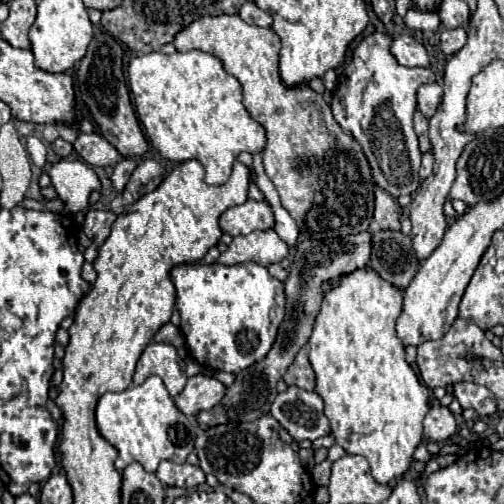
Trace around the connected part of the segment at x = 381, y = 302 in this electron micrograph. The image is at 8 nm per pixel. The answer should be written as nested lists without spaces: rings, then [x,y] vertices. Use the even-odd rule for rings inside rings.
[[[365,266],[365,268],[359,268],[359,270],[353,270],[349,274],[343,274],[339,276],[337,280],[329,280],[323,284],[323,302],[321,302],[321,310],[319,314],[315,316],[315,324],[313,324],[313,332],[311,332],[311,338],[309,338],[309,362],[315,370],[315,376],[317,376],[317,386],[315,386],[315,392],[323,398],[325,402],[325,414],[327,418],[331,420],[331,434],[335,436],[337,444],[343,446],[347,450],[347,454],[359,454],[359,456],[365,456],[367,462],[371,464],[371,474],[373,478],[379,482],[379,484],[391,484],[395,480],[399,480],[411,466],[411,460],[413,460],[413,450],[421,444],[423,440],[423,418],[429,410],[427,406],[427,400],[429,400],[429,390],[425,384],[419,382],[417,374],[413,372],[413,368],[407,364],[405,360],[405,346],[403,342],[397,338],[395,334],[395,320],[399,318],[403,310],[403,290],[399,290],[395,284],[383,280],[373,268]]]

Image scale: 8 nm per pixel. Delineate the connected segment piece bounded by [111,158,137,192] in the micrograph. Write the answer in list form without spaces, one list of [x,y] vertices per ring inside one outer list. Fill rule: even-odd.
[[[123,158],[123,160],[113,168],[111,180],[113,180],[113,184],[115,184],[115,188],[117,188],[119,192],[125,188],[125,184],[127,184],[131,172],[135,170],[135,166],[137,166],[137,160],[135,160],[135,158]]]

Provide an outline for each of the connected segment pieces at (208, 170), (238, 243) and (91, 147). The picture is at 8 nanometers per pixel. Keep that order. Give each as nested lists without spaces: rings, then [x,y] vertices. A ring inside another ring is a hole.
[[[191,50],[171,56],[163,52],[137,56],[129,62],[129,88],[153,148],[165,160],[199,160],[205,168],[205,182],[211,186],[229,180],[233,162],[241,152],[255,154],[265,148],[265,130],[247,112],[239,80],[227,74],[211,54]]]
[[[255,230],[247,236],[237,236],[217,262],[235,266],[241,262],[257,262],[261,266],[279,264],[289,252],[289,246],[277,236],[275,230]]]
[[[79,134],[73,148],[91,166],[115,166],[121,154],[99,134]]]

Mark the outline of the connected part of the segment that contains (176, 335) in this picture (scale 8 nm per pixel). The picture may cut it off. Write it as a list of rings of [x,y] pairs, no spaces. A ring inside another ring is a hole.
[[[167,322],[165,326],[159,328],[159,332],[155,334],[155,340],[157,340],[157,342],[167,342],[167,344],[171,344],[171,346],[175,346],[175,348],[181,348],[181,346],[185,344],[183,334],[181,334],[179,328],[173,326],[171,322]]]

